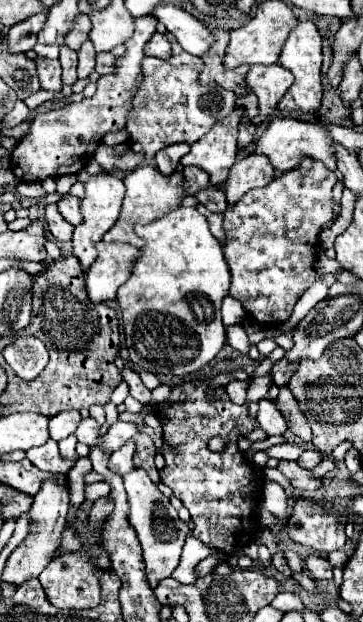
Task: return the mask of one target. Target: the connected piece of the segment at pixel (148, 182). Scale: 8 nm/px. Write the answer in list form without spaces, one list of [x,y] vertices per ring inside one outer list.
[[[139,166],[137,170],[129,172],[125,176],[127,194],[125,194],[125,200],[123,200],[123,206],[121,206],[121,216],[115,222],[115,226],[103,236],[103,242],[127,242],[127,244],[141,248],[145,242],[135,234],[135,230],[133,230],[135,224],[149,224],[153,220],[163,218],[171,210],[179,208],[183,196],[187,194],[183,182],[185,182],[185,178],[183,178],[181,172],[173,172],[171,176],[163,176],[153,166]]]

